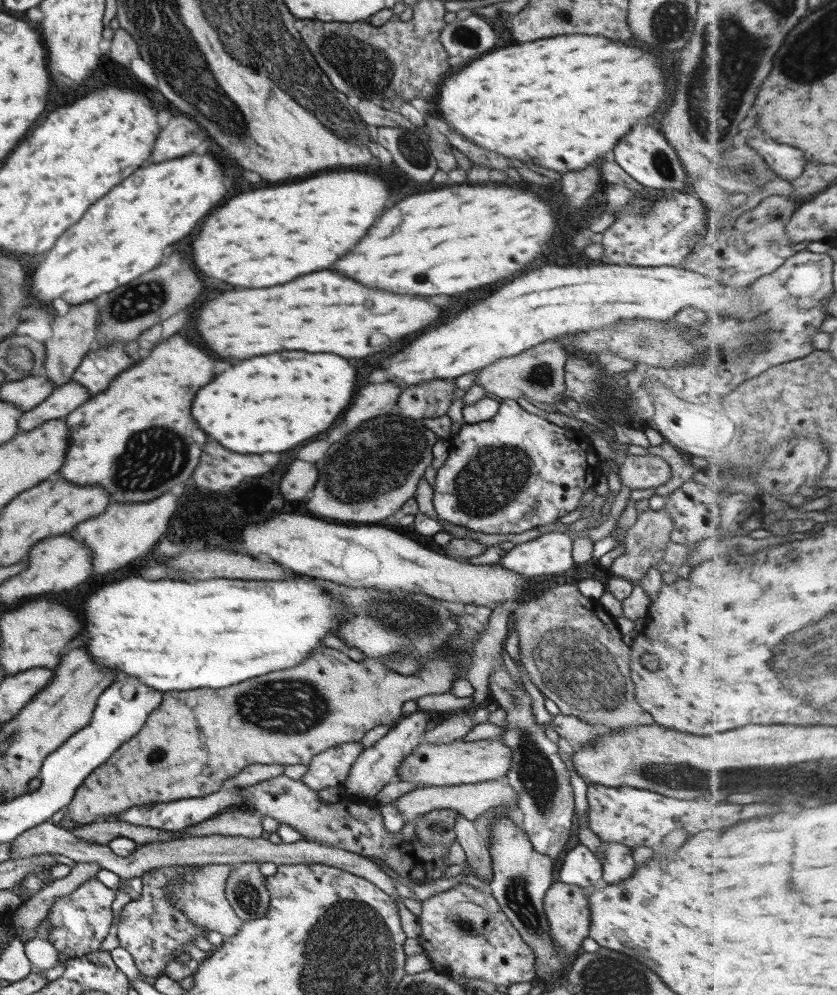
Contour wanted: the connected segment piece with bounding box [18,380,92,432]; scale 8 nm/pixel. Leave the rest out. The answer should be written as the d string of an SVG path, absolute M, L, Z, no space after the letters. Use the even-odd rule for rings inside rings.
M70 380L54 388L38 406L22 413L18 419L18 428L25 432L42 425L43 422L65 418L90 397L90 392L84 386Z

